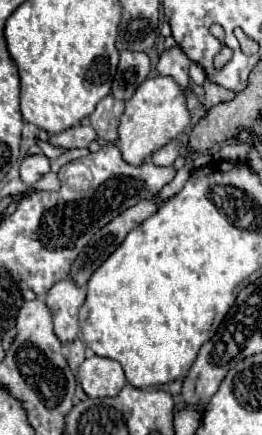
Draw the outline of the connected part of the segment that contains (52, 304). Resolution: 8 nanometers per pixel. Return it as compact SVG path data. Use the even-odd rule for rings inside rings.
M63 279L49 289L45 305L51 311L55 335L61 343L73 343L79 337L77 313L85 301L85 291L77 287L71 279Z

